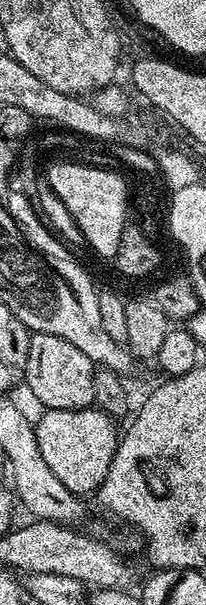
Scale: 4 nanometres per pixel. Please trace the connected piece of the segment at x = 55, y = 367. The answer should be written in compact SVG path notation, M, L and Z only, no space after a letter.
M32 334L28 339L26 386L41 402L44 410L87 410L94 403L94 376L97 367L74 344L62 336Z

